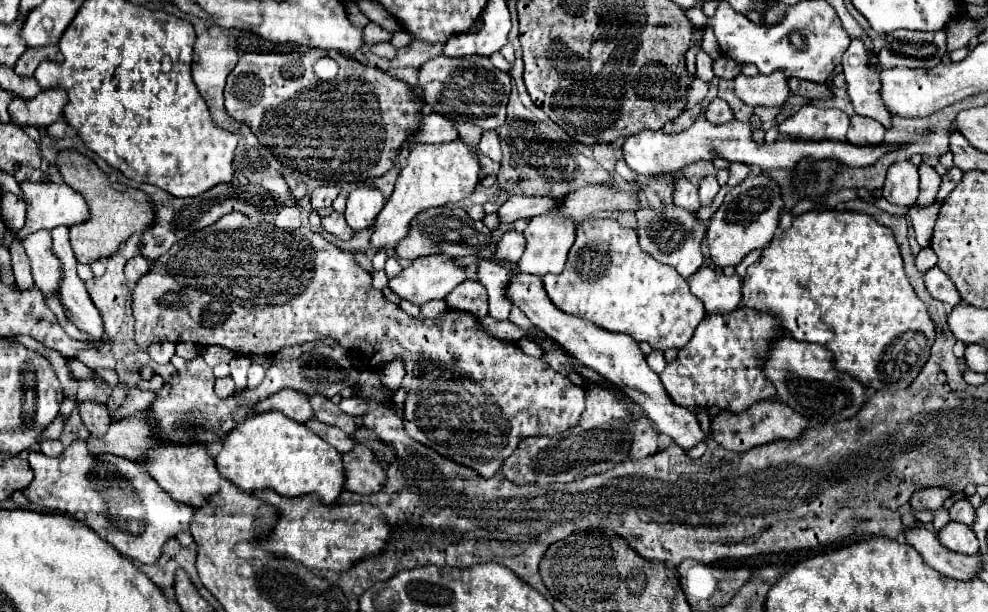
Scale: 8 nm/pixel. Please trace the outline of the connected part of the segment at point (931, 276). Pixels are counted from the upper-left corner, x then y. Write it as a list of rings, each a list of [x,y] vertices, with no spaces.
[[[940,268],[928,270],[928,272],[924,274],[924,282],[926,282],[928,292],[930,292],[936,300],[940,300],[940,302],[944,302],[944,304],[948,304],[948,306],[952,306],[952,308],[962,302],[962,298],[960,298],[960,294],[958,294],[958,290],[954,288],[952,280],[950,280]]]

